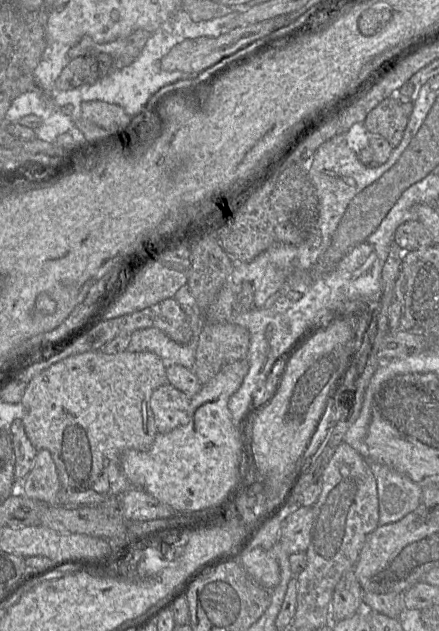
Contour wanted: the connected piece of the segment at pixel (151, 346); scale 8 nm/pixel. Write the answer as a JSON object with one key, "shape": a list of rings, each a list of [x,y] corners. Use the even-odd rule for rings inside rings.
{"shape":[[[150,327],[131,334],[127,351],[152,352],[164,360],[165,366],[178,364],[193,371],[197,342],[198,337],[194,333],[189,343],[179,344],[158,328]]]}

